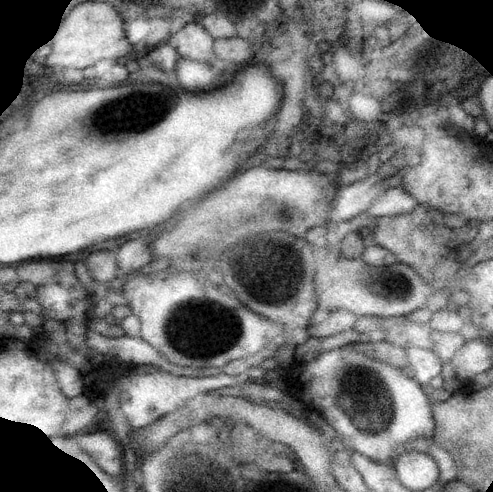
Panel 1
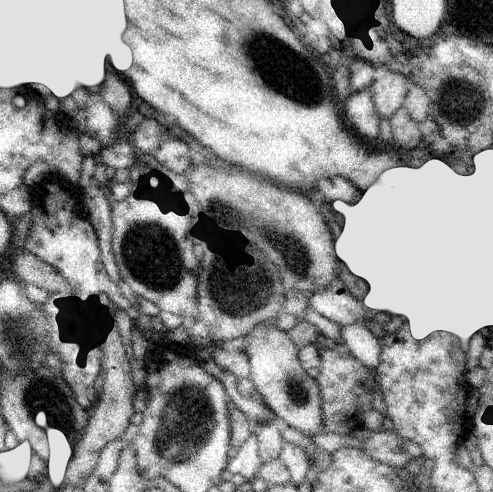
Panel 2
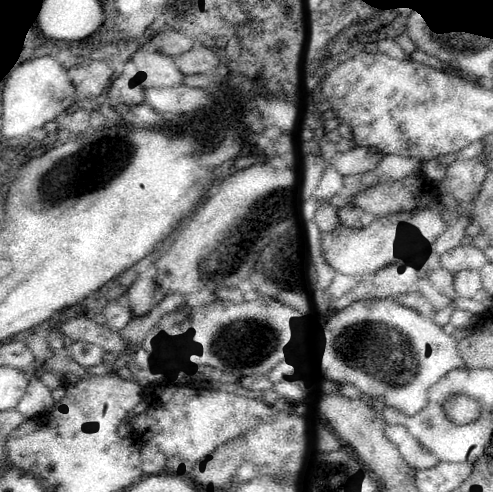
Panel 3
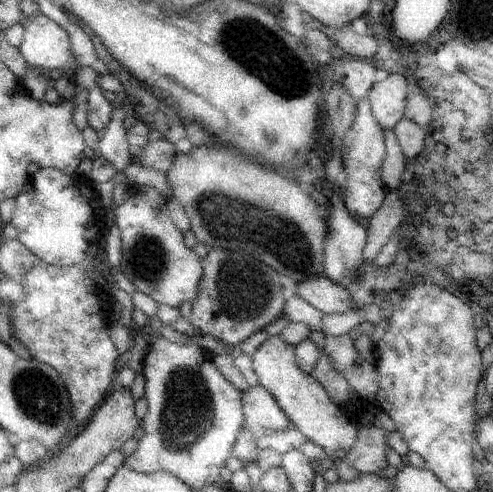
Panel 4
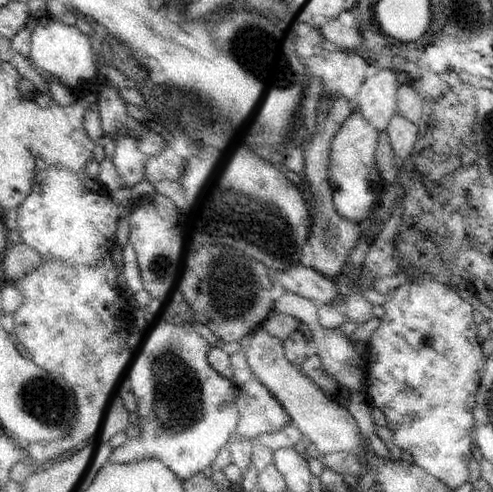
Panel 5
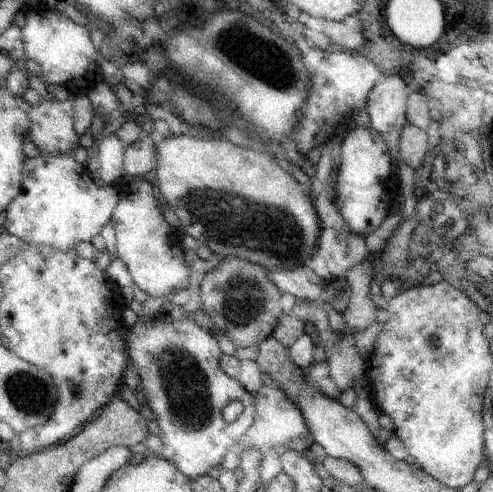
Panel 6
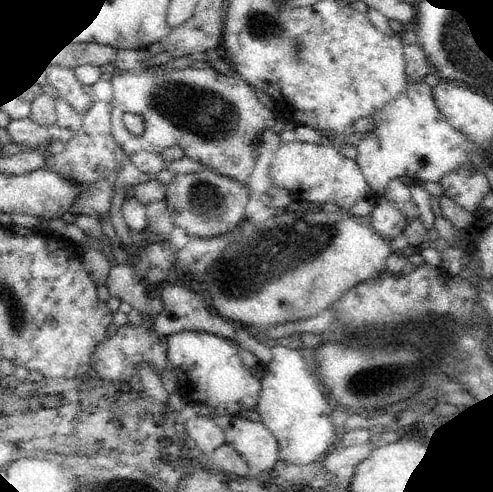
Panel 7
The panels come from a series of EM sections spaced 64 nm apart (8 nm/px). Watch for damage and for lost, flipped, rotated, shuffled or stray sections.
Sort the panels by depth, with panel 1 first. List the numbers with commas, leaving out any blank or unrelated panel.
1, 2, 3, 4, 5, 6, 7

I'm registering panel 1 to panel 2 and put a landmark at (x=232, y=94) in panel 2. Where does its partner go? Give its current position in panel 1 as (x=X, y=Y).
(x=111, y=175)

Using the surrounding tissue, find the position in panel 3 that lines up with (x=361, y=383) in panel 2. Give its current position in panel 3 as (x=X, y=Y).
(x=396, y=173)

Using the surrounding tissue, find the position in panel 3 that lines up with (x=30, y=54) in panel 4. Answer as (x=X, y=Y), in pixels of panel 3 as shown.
(x=7, y=401)

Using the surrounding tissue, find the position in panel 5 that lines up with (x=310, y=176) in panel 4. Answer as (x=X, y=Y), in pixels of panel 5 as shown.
(x=296, y=168)

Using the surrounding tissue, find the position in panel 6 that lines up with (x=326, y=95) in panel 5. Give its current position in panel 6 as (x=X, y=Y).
(x=336, y=101)

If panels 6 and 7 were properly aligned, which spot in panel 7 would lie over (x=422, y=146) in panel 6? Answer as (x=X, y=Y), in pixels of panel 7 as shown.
(x=202, y=443)

